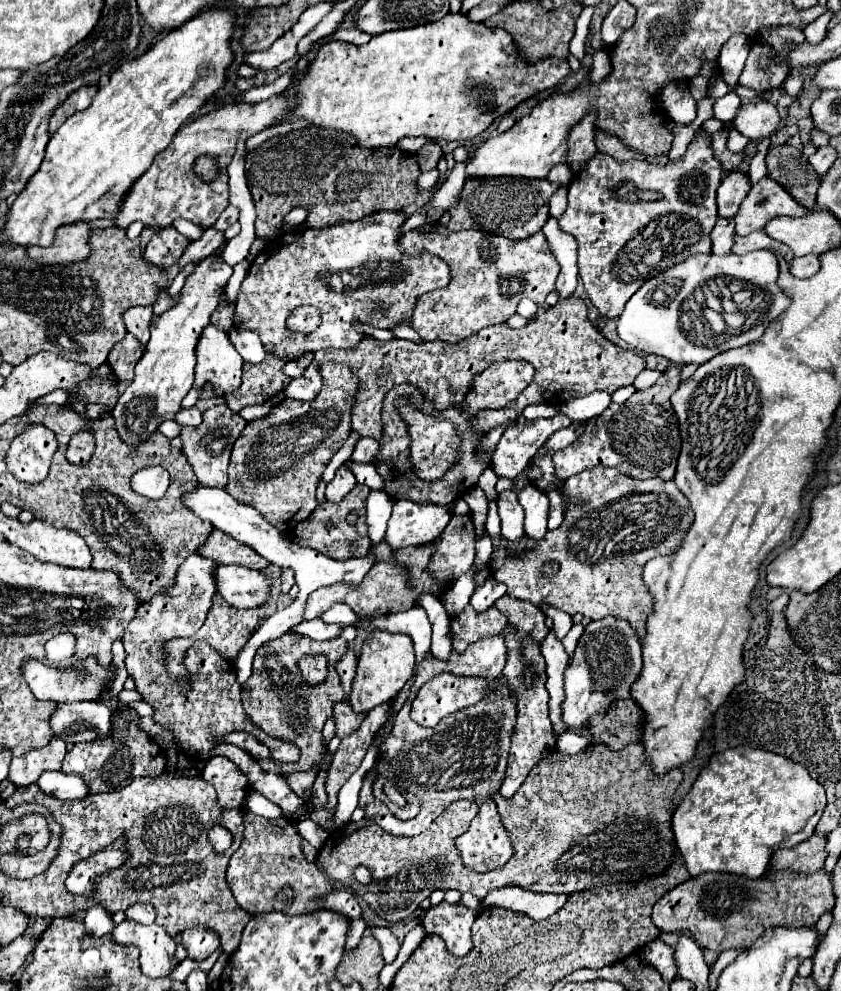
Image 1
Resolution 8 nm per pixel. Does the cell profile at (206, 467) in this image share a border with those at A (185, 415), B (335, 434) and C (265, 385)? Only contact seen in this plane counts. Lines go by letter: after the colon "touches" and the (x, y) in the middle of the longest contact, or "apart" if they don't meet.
A: touches (195, 426)
B: touches (230, 454)
C: touches (230, 408)

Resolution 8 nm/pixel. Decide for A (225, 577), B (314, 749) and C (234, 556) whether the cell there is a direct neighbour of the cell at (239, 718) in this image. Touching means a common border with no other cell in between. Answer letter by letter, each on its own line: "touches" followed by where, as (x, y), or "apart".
A: touches (214, 577)
B: touches (269, 735)
C: touches (208, 557)

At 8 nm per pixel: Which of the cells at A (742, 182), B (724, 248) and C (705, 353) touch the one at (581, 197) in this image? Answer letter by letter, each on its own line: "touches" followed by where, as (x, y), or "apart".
A: touches (716, 197)
B: touches (710, 236)
C: touches (658, 274)

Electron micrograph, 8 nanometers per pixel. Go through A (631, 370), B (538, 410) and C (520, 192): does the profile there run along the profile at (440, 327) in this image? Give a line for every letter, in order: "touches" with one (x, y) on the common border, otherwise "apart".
A: touches (464, 338)
B: apart
C: touches (491, 233)

